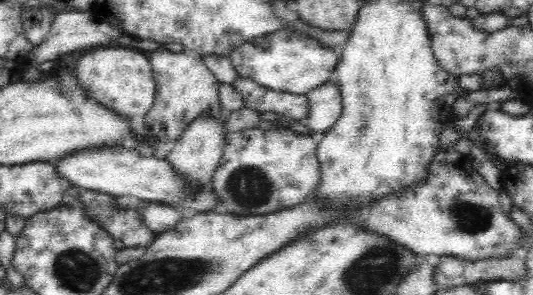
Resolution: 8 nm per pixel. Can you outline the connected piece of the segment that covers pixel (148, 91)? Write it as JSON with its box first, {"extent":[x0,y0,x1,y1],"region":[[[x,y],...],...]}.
{"extent":[72,46,156,132],"region":[[[120,46],[84,54],[78,62],[72,63],[78,85],[84,87],[92,99],[128,119],[136,132],[144,130],[142,120],[152,108],[156,90],[151,64],[145,55],[134,48]]]}

